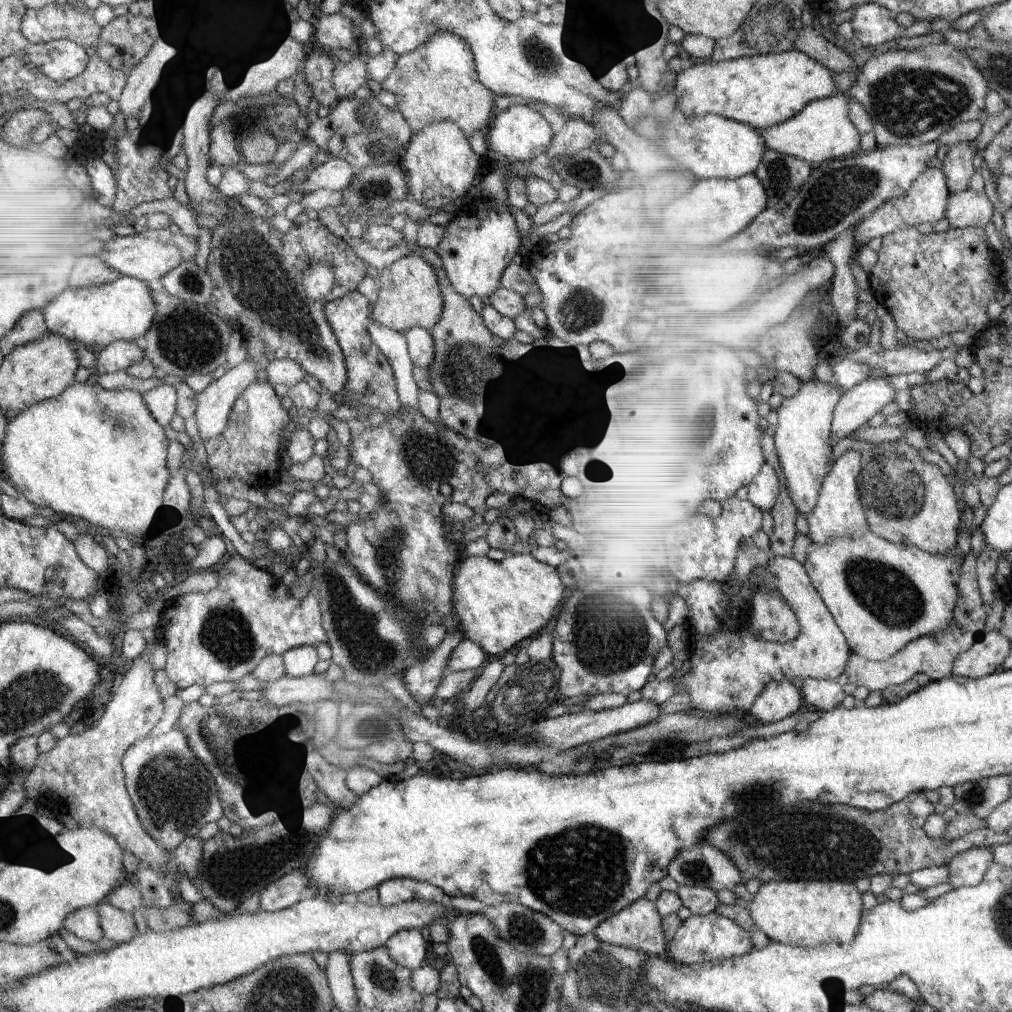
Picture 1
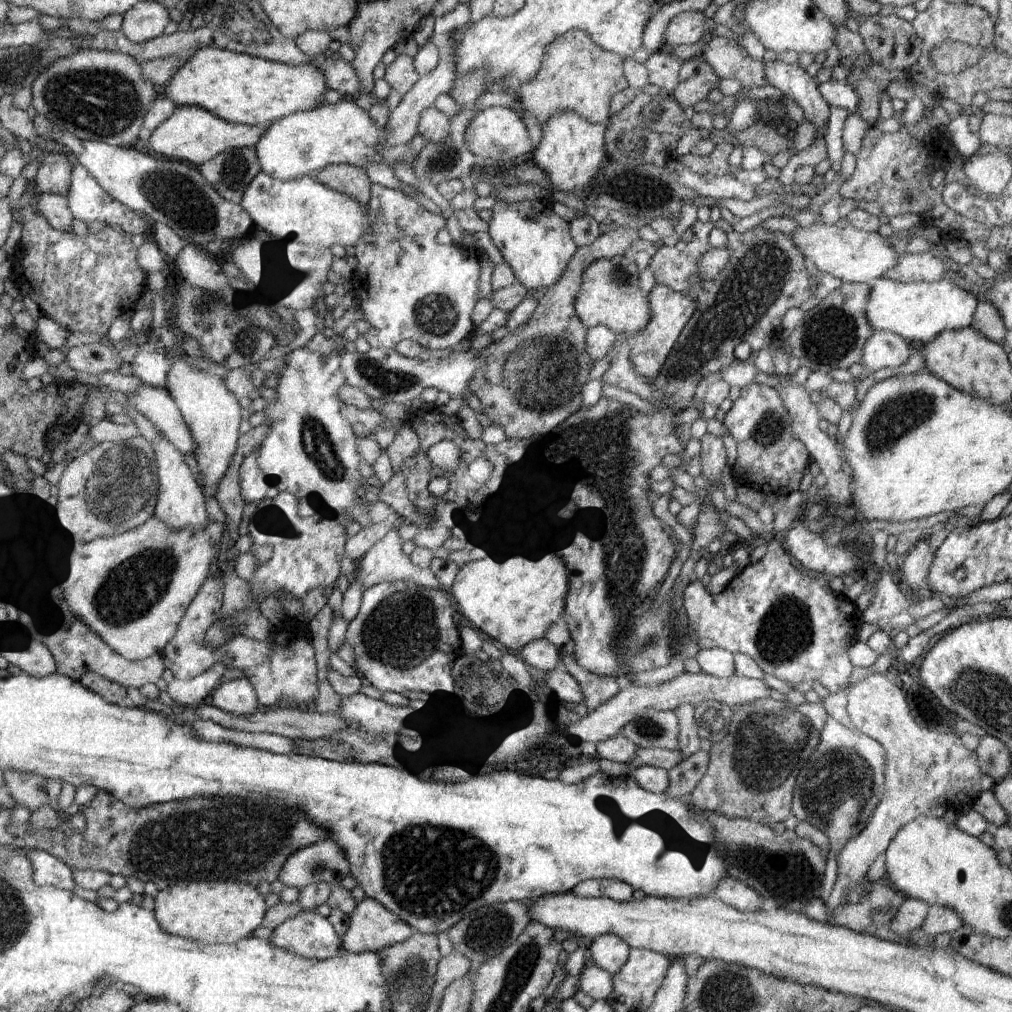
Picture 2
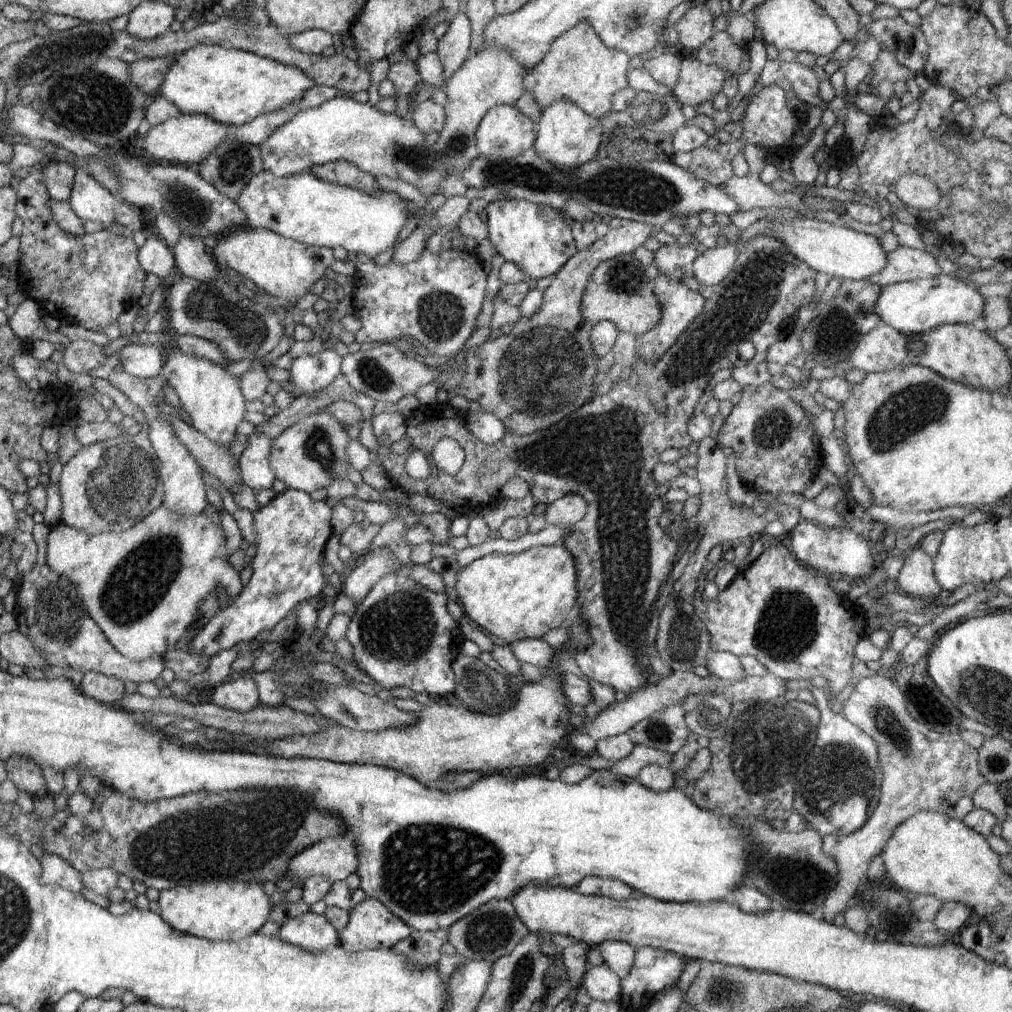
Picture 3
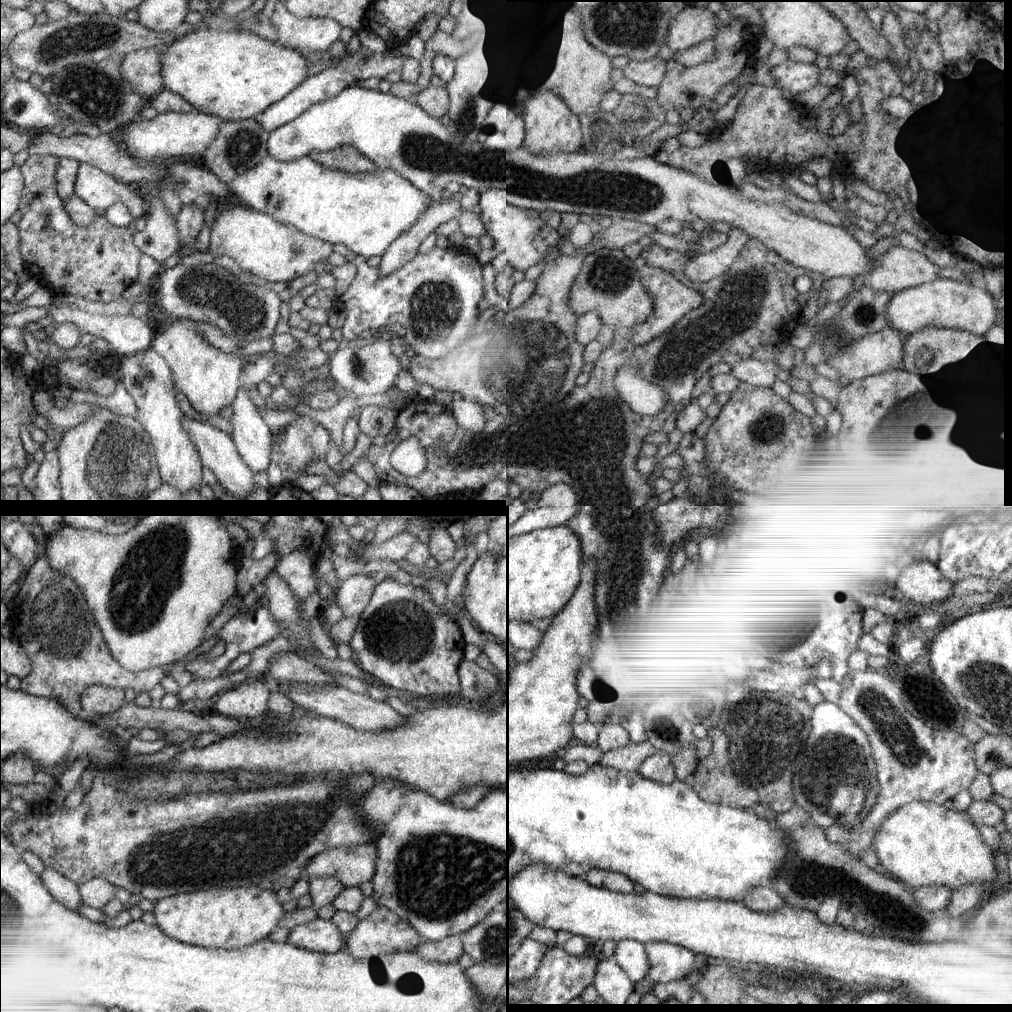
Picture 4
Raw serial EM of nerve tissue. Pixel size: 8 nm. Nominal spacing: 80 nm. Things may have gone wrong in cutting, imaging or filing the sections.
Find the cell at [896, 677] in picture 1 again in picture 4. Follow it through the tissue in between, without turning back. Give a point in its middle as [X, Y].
[50, 617]

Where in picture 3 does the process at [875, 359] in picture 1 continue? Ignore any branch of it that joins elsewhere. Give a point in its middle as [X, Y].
[80, 357]

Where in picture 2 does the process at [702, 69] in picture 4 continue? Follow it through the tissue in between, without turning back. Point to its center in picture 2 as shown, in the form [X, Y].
[697, 78]

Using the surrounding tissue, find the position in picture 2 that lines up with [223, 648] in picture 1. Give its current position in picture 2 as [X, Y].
[788, 648]

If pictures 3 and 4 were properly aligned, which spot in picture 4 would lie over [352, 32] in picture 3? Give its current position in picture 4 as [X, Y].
[362, 22]

